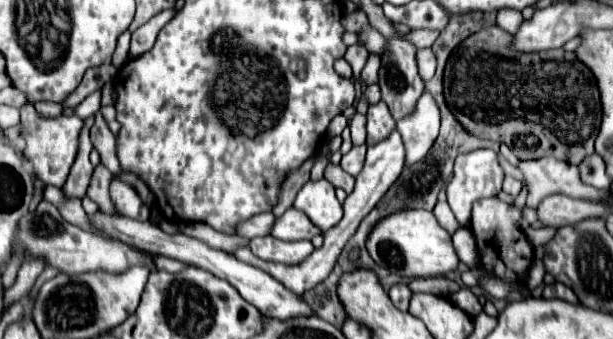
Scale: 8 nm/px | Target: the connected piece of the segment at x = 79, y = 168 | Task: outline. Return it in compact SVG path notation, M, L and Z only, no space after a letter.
M88 118L84 122L84 130L80 134L80 150L78 150L78 156L76 156L74 168L70 170L68 180L66 180L64 188L62 188L64 198L84 198L86 196L86 190L88 190L88 184L90 184L90 174L94 172L94 166L88 160L88 154L92 150L92 142L88 138L88 130L90 130L92 122L94 122L94 118Z

